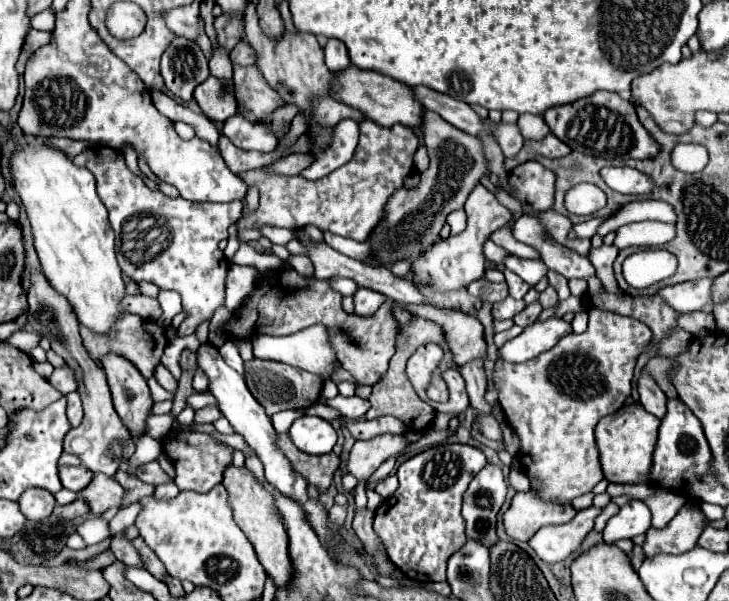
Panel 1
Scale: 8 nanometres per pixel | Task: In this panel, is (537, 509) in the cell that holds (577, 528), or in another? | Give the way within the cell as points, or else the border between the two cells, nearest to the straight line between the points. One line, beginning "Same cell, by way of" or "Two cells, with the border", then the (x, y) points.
Two cells, with the border (526, 545), (541, 528), (551, 524), (559, 525), (571, 522), (578, 511)

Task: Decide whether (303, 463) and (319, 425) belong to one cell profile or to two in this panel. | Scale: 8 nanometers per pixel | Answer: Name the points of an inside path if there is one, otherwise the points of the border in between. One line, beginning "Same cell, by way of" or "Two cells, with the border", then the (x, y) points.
Two cells, with the border (287, 433), (291, 442), (301, 452), (321, 456), (333, 451)

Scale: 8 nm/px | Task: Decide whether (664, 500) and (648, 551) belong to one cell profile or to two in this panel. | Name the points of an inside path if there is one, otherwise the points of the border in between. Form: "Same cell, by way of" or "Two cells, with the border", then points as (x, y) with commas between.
Two cells, with the border (652, 527), (656, 529), (666, 528), (666, 525), (677, 515), (677, 512), (687, 504)

